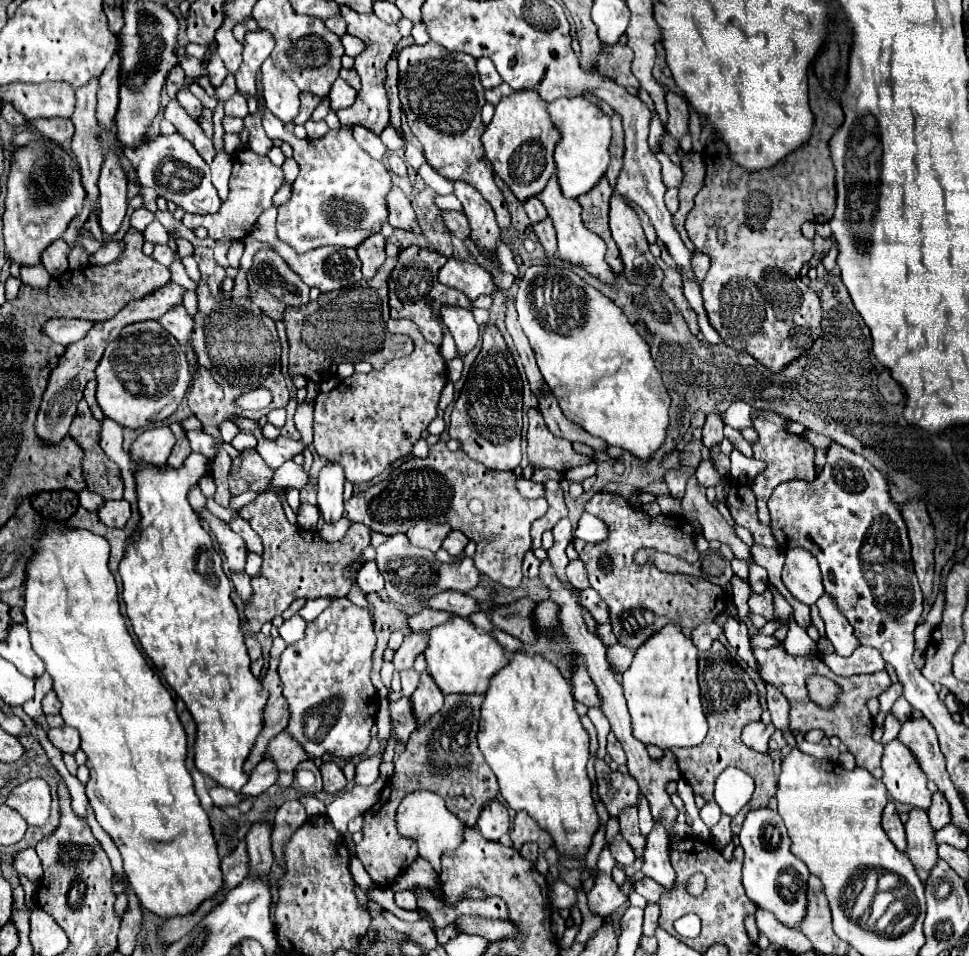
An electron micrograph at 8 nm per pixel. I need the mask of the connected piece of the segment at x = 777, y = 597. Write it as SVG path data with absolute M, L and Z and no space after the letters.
M770 585L770 591L774 593L774 605L776 605L776 615L778 617L784 617L784 619L790 619L792 617L792 607L786 603L786 599Z

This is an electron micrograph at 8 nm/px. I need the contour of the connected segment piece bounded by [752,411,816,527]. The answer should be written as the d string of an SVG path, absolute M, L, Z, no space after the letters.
M758 411L758 413L754 413L752 419L754 419L754 429L760 435L758 443L754 445L754 459L760 459L760 461L766 463L766 469L756 475L756 479L752 483L752 491L754 491L756 501L758 501L760 523L770 527L770 515L768 515L768 507L766 507L768 497L772 495L774 487L778 487L782 481L792 481L792 479L812 481L816 477L816 471L814 471L814 449L802 437L786 433L784 425L788 423L788 419L778 415L778 413L774 413L774 411Z

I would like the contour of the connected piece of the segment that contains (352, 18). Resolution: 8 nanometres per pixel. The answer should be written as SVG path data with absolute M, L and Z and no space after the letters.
M344 5L344 7L340 7L340 15L344 17L344 21L348 25L348 33L360 37L366 43L366 51L356 57L356 71L358 71L360 81L362 81L362 89L356 95L356 103L350 109L336 111L336 115L338 115L342 125L364 125L366 129L372 129L372 133L380 135L386 127L390 127L388 97L386 97L386 89L384 89L386 63L388 63L392 51L396 49L396 45L402 37L398 33L396 25L388 25L388 23L380 21L374 13L372 15L360 15L360 13L356 13Z

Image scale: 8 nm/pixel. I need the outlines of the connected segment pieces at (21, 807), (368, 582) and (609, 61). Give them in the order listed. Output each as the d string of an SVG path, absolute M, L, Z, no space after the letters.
M28 779L14 787L6 805L16 809L28 825L42 827L50 815L50 787L44 779Z
M369 561L364 564L357 574L357 580L365 595L371 592L378 593L384 589L385 580L375 561Z
M614 45L612 49L602 49L602 53L598 55L598 71L606 73L610 79L614 79L622 87L638 89L638 79L630 71L632 57L634 55L628 47Z

